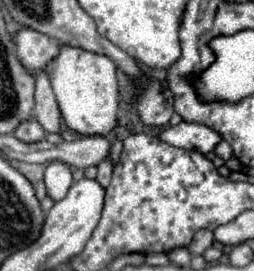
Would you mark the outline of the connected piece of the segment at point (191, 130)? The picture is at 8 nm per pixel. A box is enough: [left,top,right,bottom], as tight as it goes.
[159,122,221,154]

